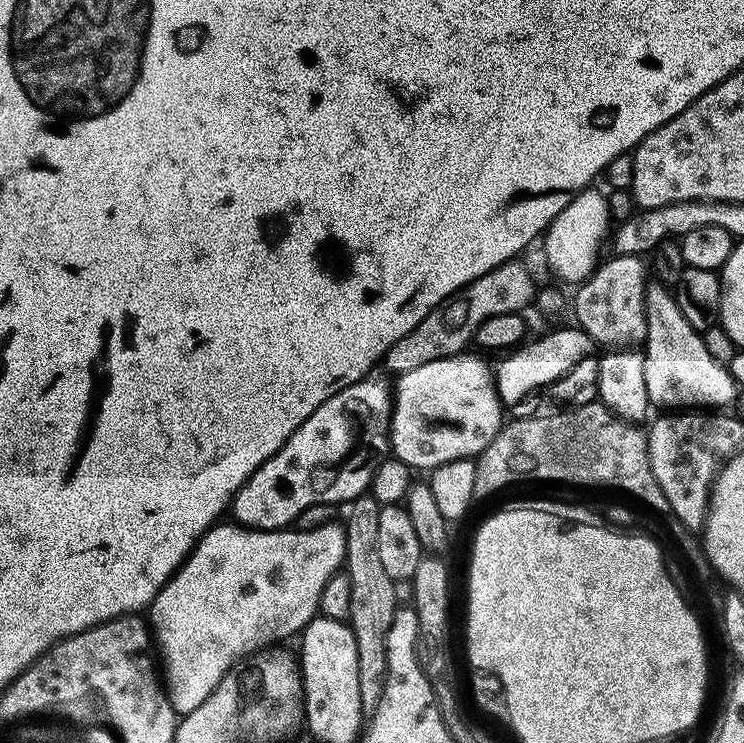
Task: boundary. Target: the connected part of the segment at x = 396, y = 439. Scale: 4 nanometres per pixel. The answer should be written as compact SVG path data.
M461 354L458 356L447 356L441 360L434 362L426 362L426 366L418 366L409 372L399 373L394 380L394 395L392 397L392 431L390 433L390 452L395 459L401 460L403 464L408 465L413 470L425 468L431 470L433 468L443 468L445 466L455 465L457 462L464 462L469 458L479 456L482 449L490 446L490 442L500 432L502 425L506 420L506 409L500 402L500 395L496 393L496 377L494 375L493 365L487 364L480 356L468 356L469 354Z

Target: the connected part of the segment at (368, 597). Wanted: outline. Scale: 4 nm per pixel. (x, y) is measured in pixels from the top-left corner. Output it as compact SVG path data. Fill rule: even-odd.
M371 494L356 497L347 509L348 518L344 521L344 533L346 534L346 556L344 571L350 578L350 610L348 624L355 638L355 646L358 651L358 692L362 699L363 710L370 714L377 708L384 689L386 654L385 640L389 633L390 624L393 622L398 601L394 594L394 580L387 574L383 567L382 558L378 551L378 523L380 519L381 505Z

